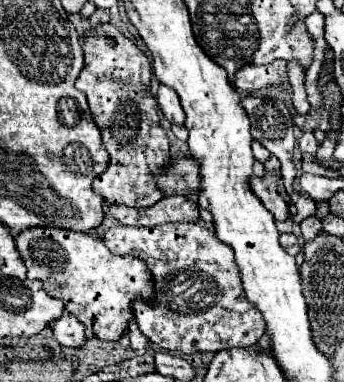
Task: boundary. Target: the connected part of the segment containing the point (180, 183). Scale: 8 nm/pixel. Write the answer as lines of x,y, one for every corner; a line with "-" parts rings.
177,153
155,173
163,195
193,195
201,191
201,165
189,153

